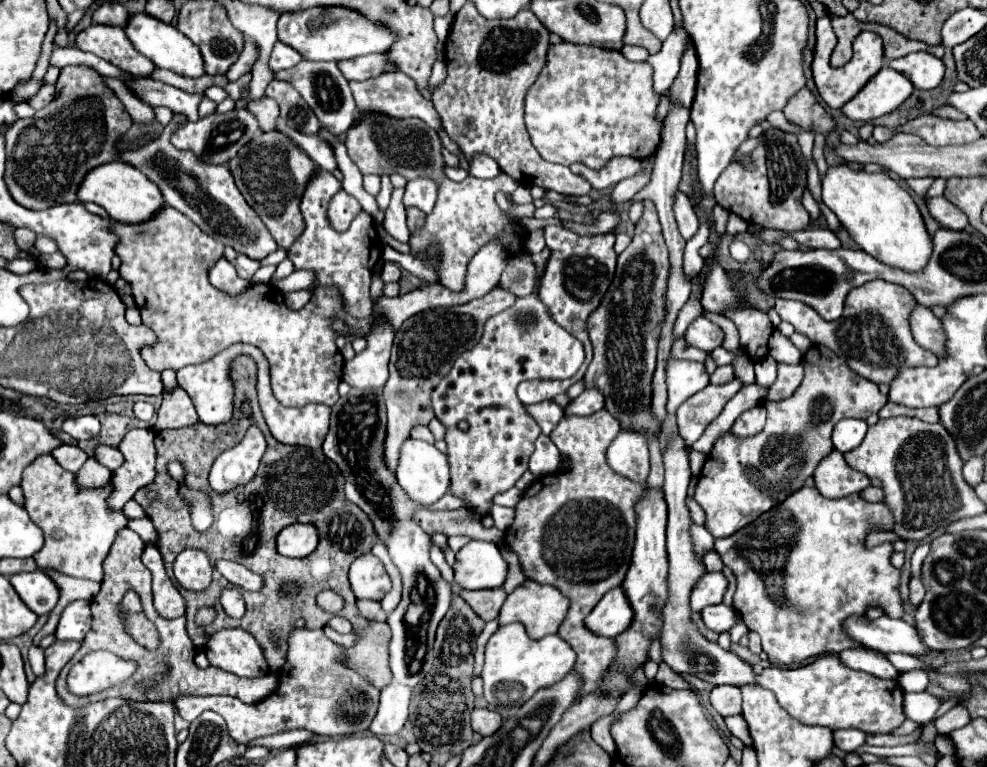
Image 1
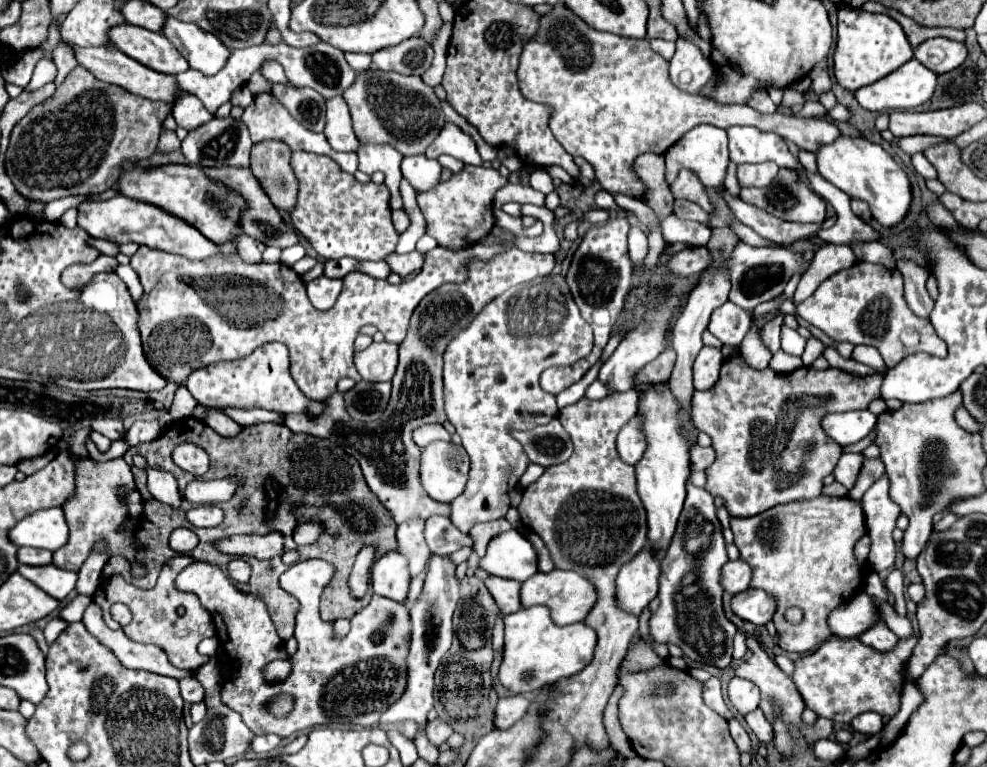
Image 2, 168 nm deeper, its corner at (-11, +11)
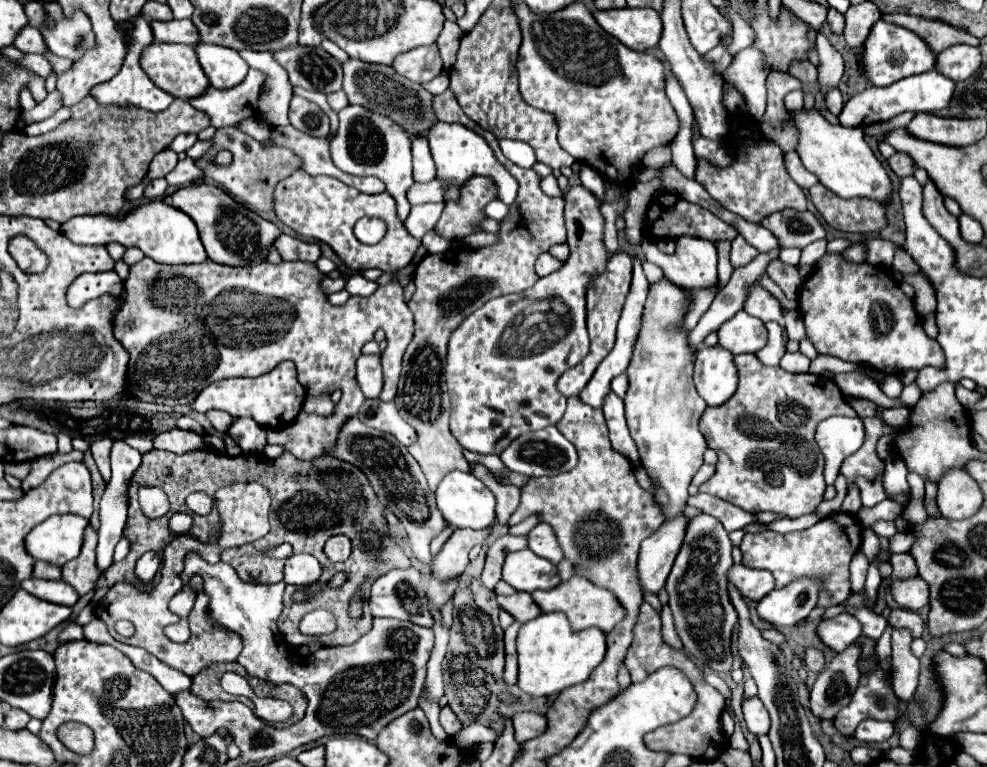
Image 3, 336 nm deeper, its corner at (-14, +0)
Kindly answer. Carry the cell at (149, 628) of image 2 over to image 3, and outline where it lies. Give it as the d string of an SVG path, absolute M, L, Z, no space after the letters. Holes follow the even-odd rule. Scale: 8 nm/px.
M176 536L166 548L164 548L164 556L162 556L162 562L164 562L164 574L160 578L160 582L150 590L150 592L144 592L144 590L138 590L136 586L128 584L128 582L122 582L122 584L114 584L114 588L96 604L96 616L100 620L106 622L110 634L120 640L120 642L126 642L126 644L132 644L132 646L140 646L144 650L148 650L150 654L154 654L158 660L162 660L164 664L184 672L186 676L196 676L202 668L206 668L208 664L212 662L232 662L238 658L238 654L242 652L242 638L238 634L234 634L232 630L228 628L220 628L218 624L214 624L212 620L212 626L210 626L210 608L208 608L208 596L204 592L204 582L200 576L192 576L190 578L190 586L198 592L198 598L196 598L196 606L192 608L190 616L188 616L188 622L190 622L190 630L192 630L192 638L184 644L178 644L178 642L172 642L166 638L164 634L164 628L168 624L174 624L180 620L180 616L172 614L168 610L168 602L170 598L180 592L180 588L184 586L182 580L180 580L180 572L184 570L184 556L186 552L190 550L196 550L200 552L200 540L194 538L194 536ZM116 620L130 620L134 626L136 626L136 632L132 638L124 638L120 636L116 630L114 630L114 624Z

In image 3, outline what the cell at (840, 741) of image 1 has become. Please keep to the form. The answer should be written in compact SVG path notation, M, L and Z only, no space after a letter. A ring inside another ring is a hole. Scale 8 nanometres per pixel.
M864 720L862 724L858 724L854 738L866 744L878 744L878 742L886 742L892 734L894 734L894 724L886 722L886 720Z

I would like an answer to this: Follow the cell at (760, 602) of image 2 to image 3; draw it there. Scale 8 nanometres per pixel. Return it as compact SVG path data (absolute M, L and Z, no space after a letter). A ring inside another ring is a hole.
M800 578L792 580L784 588L772 590L758 602L758 614L772 626L792 626L806 620L818 604L822 580Z

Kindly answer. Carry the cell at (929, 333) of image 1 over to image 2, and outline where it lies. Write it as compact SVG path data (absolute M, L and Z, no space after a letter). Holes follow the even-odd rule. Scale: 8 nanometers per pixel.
M905 261L903 265L897 265L897 267L905 279L905 301L907 301L907 305L911 307L911 311L917 317L927 319L933 311L933 305L935 305L935 301L929 297L929 293L925 289L929 273L919 269L919 265L911 265L911 261Z

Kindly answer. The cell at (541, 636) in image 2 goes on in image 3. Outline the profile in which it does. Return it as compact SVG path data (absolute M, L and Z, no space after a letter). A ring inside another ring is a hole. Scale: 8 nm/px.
M564 612L540 614L522 624L518 634L518 686L530 696L552 696L564 688L588 680L590 672L604 660L606 634L600 628L572 630Z

